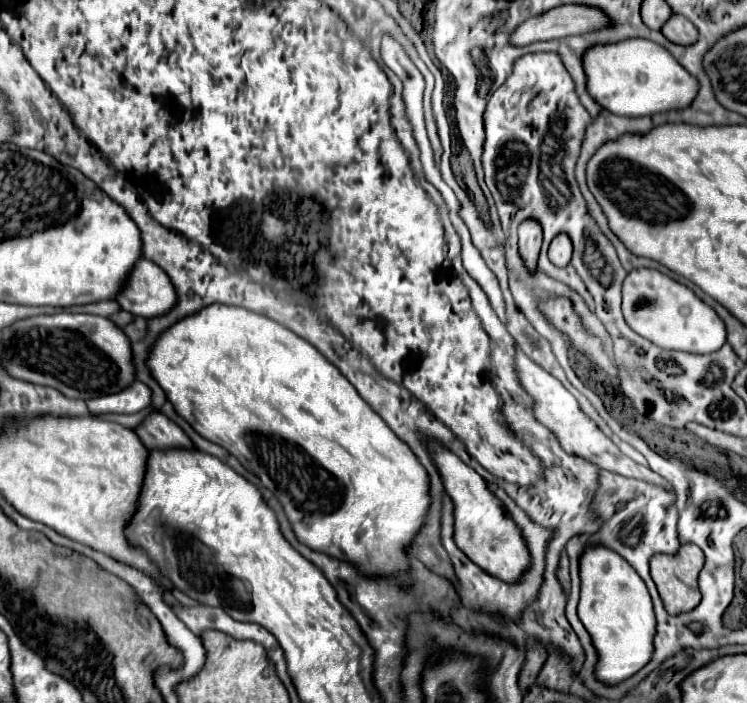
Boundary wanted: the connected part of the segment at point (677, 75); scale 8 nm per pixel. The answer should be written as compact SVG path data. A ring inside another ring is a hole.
M629 39L617 45L593 47L583 57L587 89L595 101L621 117L647 117L665 111L687 109L699 93L699 81L681 67L667 49L649 39Z

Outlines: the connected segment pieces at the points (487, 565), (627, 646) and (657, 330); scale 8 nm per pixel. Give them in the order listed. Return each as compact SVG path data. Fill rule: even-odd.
M437 443L431 445L431 451L441 471L445 489L455 505L457 547L489 575L503 579L509 585L519 583L533 565L533 559L531 559L527 541L521 535L521 529L515 525L515 521L509 515L505 515L503 503L487 489L487 483L471 467L467 467L459 457L455 457L445 447L439 447Z
M605 547L583 551L579 619L589 631L599 655L595 665L597 681L609 687L619 685L651 661L655 651L653 639L657 633L653 601L643 579L625 559L619 559L615 551L605 551Z
M633 269L627 275L623 283L623 317L635 333L661 349L705 355L719 351L727 343L725 323L715 309L703 303L687 285L657 269Z

